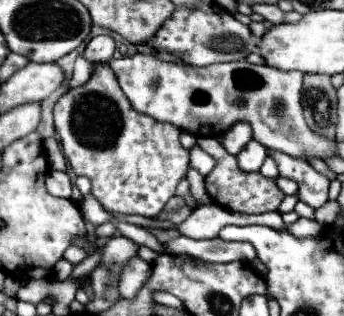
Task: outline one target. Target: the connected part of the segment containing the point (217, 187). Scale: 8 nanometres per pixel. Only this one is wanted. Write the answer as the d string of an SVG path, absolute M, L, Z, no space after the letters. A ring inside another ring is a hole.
M198 137L198 143L206 153L210 153L216 159L216 167L206 175L206 191L214 203L218 203L224 209L240 211L240 213L278 211L278 207L284 199L284 193L276 187L274 179L268 179L260 173L242 173L238 169L236 157L232 157L214 137Z

